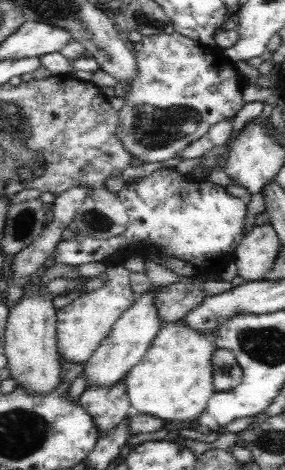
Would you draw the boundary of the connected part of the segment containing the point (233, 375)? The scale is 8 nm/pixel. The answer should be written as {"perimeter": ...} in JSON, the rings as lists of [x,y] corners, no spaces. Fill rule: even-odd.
{"perimeter":[[[216,347],[211,357],[212,379],[216,392],[234,389],[243,378],[243,371],[232,352]]]}

